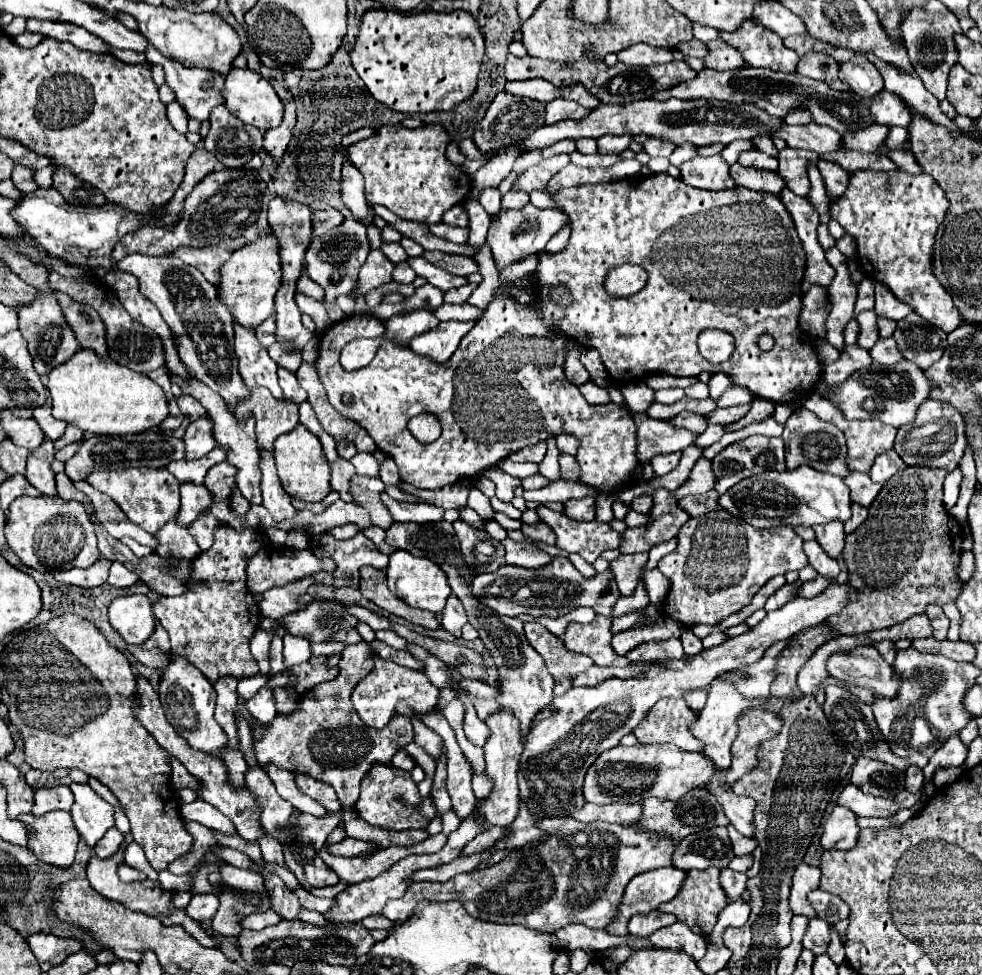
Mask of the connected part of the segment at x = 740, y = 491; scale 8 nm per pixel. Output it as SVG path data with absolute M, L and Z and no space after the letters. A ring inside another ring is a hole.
M798 467L794 471L766 471L744 479L726 491L718 505L734 515L746 515L746 521L758 529L780 525L816 525L850 519L850 495L844 481L836 475L814 471L812 467Z

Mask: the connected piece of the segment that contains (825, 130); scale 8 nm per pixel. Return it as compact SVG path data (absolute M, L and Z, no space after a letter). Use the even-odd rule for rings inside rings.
M782 123L778 131L772 131L772 137L780 137L786 141L788 147L796 149L810 149L818 155L830 153L840 149L840 133L836 133L832 127L820 125L820 123L808 123L808 125L788 125Z

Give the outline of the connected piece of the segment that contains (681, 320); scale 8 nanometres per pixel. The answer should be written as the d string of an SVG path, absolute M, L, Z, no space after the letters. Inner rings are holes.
M656 173L638 179L580 185L570 189L562 187L554 193L554 201L572 221L568 247L560 253L542 251L536 255L538 267L528 279L500 283L490 305L484 309L482 319L476 321L476 327L466 337L462 337L462 343L450 357L450 363L422 359L422 355L414 355L410 347L398 347L396 343L386 343L384 339L368 367L344 371L340 365L340 351L346 343L358 337L384 337L384 321L374 319L372 315L350 315L336 321L328 331L324 331L324 335L320 335L316 369L318 375L322 375L320 379L328 391L328 401L340 415L356 421L370 433L378 449L396 461L400 477L406 483L422 489L442 489L462 479L472 481L480 477L484 469L494 467L512 451L520 451L522 447L560 433L572 433L582 441L578 449L578 465L598 465L598 473L582 473L582 483L592 485L602 493L614 493L622 485L630 483L638 465L634 419L624 407L614 403L592 407L582 399L578 387L572 385L564 375L568 341L576 341L582 347L594 347L612 379L620 379L624 373L634 373L634 379L642 379L646 373L654 371L674 377L696 377L703 371L713 374L715 367L718 367L718 371L728 373L736 385L752 391L754 397L774 403L796 401L800 393L804 393L804 375L806 397L814 393L822 369L814 345L804 341L798 329L798 313L802 305L800 287L806 255L792 219L776 195L756 193L744 187L706 191L690 187L668 173ZM674 251L686 251L686 263L678 263L678 267L686 267L686 271L678 271L680 287L674 287L666 275L666 267L670 267ZM622 263L642 265L648 269L648 283L636 295L612 297L604 289L604 279L610 269ZM510 289L530 289L536 299L536 307L520 305L510 295ZM690 291L722 291L724 305L714 303L714 299L698 299L698 295L690 295ZM704 329L719 329L736 337L736 349L728 361L714 365L700 355L696 341ZM764 333L774 337L772 351L762 351L758 347L758 337ZM342 393L352 393L354 403L348 407L342 405ZM568 399L576 399L574 407L568 405ZM420 413L436 415L442 425L442 437L438 437L434 443L424 445L420 441L412 441L406 425L410 417Z

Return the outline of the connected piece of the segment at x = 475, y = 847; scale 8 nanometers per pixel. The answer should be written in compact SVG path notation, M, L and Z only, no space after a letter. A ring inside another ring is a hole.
M492 827L490 831L478 835L474 841L470 841L466 847L464 847L464 855L468 853L480 853L488 847L492 847L496 843L496 839L500 839L500 835L504 833L504 827Z

